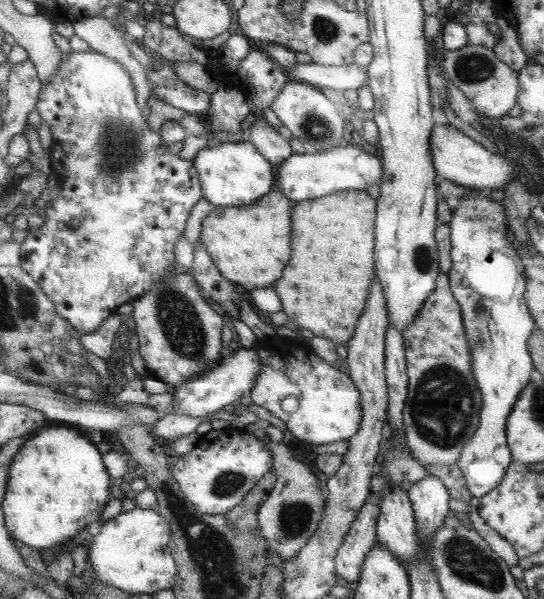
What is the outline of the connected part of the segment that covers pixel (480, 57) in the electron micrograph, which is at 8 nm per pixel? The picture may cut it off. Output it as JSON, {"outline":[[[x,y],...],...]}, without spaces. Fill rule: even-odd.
{"outline":[[[468,43],[456,50],[444,50],[442,64],[448,80],[466,94],[478,113],[499,119],[516,106],[521,92],[519,73],[502,62],[494,49]]]}

